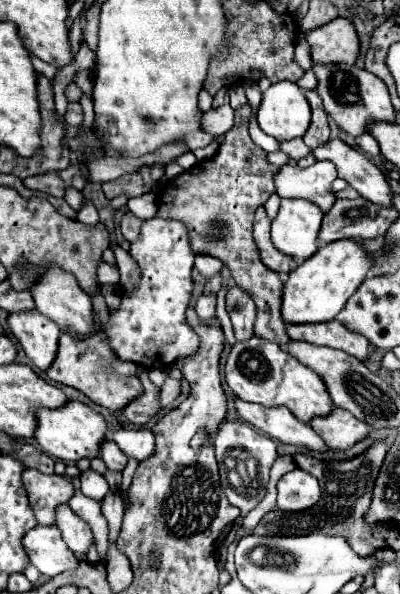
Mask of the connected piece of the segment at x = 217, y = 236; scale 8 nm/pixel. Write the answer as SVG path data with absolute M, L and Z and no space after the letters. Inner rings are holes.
M245 104L235 110L233 128L221 138L219 152L205 162L185 170L175 180L169 180L159 194L161 218L179 220L187 226L191 248L195 254L209 254L219 258L233 274L237 286L247 290L257 306L255 336L275 344L287 344L289 336L281 320L281 290L283 282L261 260L253 242L253 214L275 192L273 174L277 166L267 162L267 152L261 150L249 136L251 108Z

